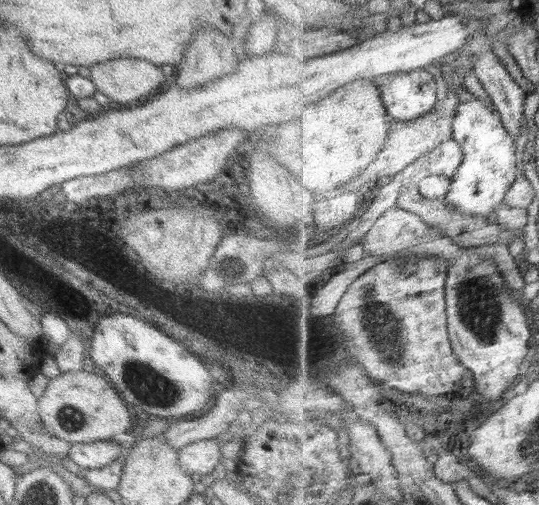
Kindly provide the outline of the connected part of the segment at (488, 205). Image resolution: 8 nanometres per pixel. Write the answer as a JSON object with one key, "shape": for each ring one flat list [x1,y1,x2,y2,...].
{"shape":[[477,97,460,103,452,128,453,140,461,146,465,159,455,172,446,200,461,214,475,218,491,218,493,212,505,202,507,192,520,172,520,169,517,169,515,138,507,133,497,109,489,109,489,105]]}

